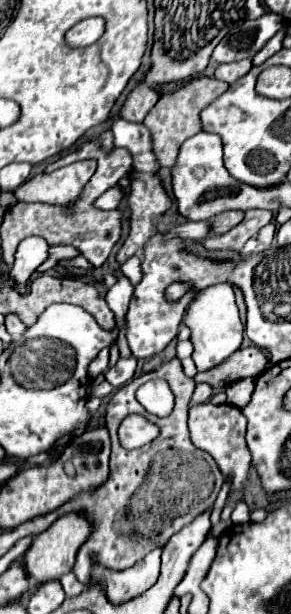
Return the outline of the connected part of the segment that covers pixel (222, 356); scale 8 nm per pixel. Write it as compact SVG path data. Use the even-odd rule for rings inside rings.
M218 283L218 285L206 287L204 291L200 291L184 313L184 325L188 325L192 331L192 335L190 335L190 339L194 343L192 359L198 367L198 371L208 371L208 369L220 365L222 361L226 361L234 351L240 349L242 333L244 333L244 325L238 315L232 285Z

